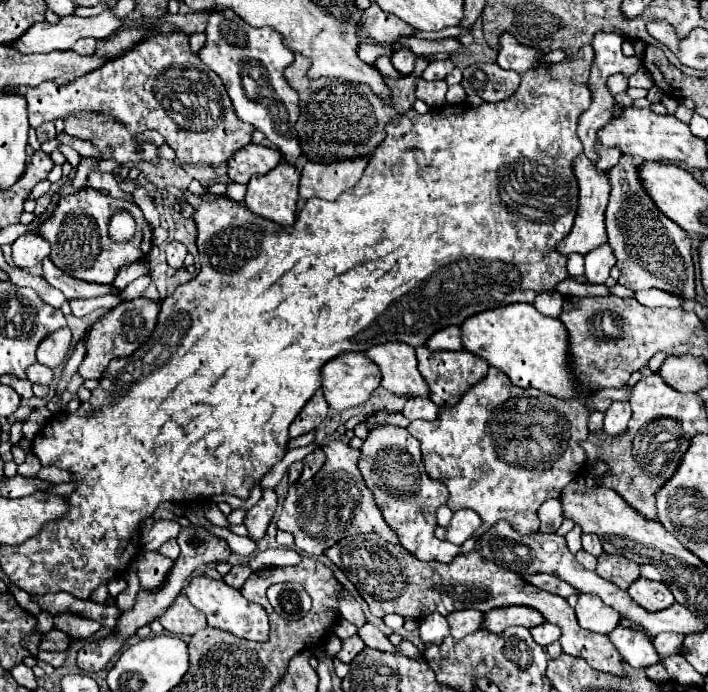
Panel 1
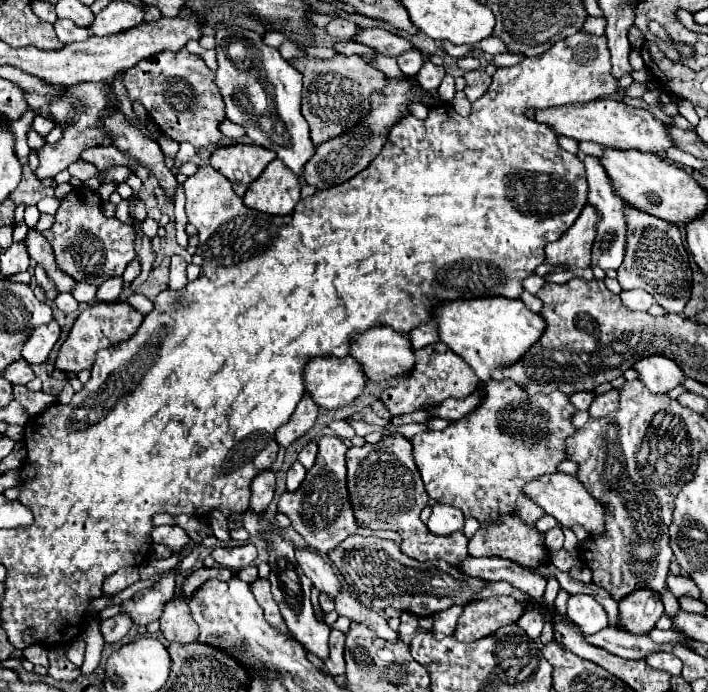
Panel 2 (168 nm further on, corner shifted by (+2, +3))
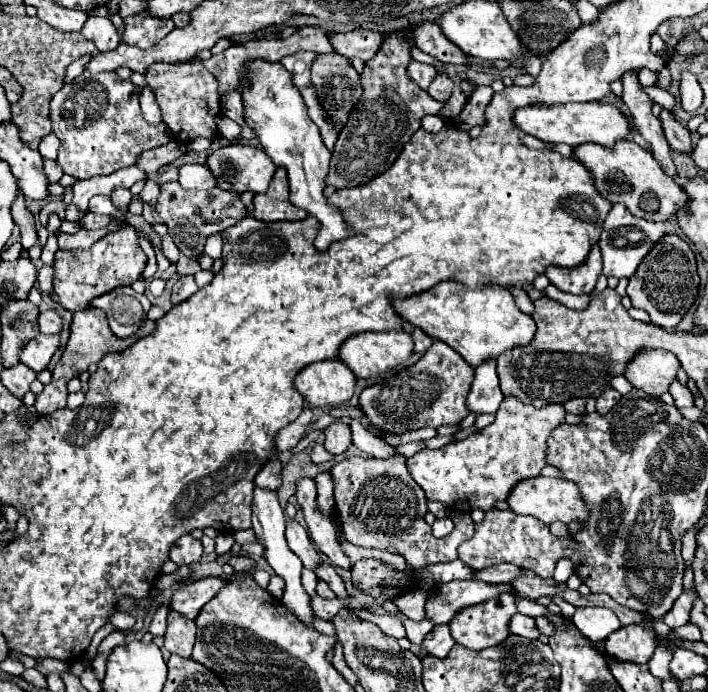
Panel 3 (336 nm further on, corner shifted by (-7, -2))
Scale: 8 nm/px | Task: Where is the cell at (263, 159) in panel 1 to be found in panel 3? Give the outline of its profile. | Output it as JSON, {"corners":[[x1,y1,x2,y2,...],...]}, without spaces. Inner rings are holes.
{"corners":[[240,143,212,151,206,167,214,173,216,187,232,193,262,193,276,171,276,165,262,149]]}

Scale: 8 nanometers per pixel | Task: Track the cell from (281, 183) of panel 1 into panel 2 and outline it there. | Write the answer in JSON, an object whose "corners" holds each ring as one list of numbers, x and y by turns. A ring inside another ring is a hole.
{"corners":[[273,160,247,188,243,202,245,206,259,212,285,216,293,212,295,204,299,202,301,186,303,184,297,174,289,172,289,168,285,168,281,160]]}

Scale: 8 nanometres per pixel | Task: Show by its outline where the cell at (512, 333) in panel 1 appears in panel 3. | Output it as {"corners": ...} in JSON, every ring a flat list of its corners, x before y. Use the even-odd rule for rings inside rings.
{"corners":[[444,281,434,289,426,289,426,293,418,293,418,297,394,301,394,307,406,323,426,331,430,339,444,341,472,367,518,345,528,345,536,329,534,319,516,307,510,291,498,289,498,285,486,289,462,289,462,285,454,285,454,281]]}

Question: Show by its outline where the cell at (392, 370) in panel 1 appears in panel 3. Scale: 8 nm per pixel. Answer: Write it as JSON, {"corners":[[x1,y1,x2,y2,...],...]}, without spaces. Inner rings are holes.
{"corners":[[366,331,366,333,356,333,354,337,348,337,338,351,338,359,342,363,346,363,356,377,376,377,404,361,408,361,408,357,412,355,412,335,408,331,384,331,384,333,376,333,376,331]]}

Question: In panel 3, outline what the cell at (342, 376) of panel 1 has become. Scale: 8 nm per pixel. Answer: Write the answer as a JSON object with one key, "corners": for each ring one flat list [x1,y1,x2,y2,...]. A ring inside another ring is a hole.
{"corners":[[338,359,312,363,294,379,298,393,314,407,338,407,346,403,354,395,354,385,354,373]]}

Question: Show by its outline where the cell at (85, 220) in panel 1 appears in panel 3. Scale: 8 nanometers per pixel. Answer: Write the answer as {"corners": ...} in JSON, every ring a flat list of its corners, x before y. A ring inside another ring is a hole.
{"corners":[[126,225,114,233,108,233,88,249,80,251,62,251,58,249,54,259,54,277,50,299,62,305,66,311,82,311,88,307,92,297,100,297,122,285,132,285,140,279,146,267,146,253,138,243,136,229]]}

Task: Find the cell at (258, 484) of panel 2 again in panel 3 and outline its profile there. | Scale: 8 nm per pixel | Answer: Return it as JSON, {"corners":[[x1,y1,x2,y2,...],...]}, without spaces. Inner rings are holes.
{"corners":[[270,455,266,465,258,471,258,477,254,477,254,483,256,483,256,487,276,491,280,487,280,483,282,483,280,473,282,473,282,465,280,465,278,455]]}

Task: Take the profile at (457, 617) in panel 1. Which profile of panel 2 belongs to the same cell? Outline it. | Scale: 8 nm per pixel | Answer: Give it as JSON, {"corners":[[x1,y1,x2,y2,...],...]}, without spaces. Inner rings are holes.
{"corners":[[453,606,453,608,447,608,445,612,437,612,433,616,433,620,435,620,433,622,433,630,435,630,435,636,439,640,445,638,445,636,451,636,455,632,455,626,457,626,457,620,459,620,461,612,463,612,463,608]]}

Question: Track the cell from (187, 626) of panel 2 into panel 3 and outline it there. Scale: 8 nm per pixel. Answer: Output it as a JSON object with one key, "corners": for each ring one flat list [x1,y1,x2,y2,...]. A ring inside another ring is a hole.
{"corners":[[168,613,168,631,164,635,164,647,180,657,190,657,196,641,196,623,180,613]]}

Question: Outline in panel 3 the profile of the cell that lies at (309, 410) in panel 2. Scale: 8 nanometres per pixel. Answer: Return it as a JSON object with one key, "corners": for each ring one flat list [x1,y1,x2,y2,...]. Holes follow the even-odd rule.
{"corners":[[304,409,296,421,282,427,280,433,276,433,276,449,278,451,290,451,306,435,310,419,312,419,312,411]]}

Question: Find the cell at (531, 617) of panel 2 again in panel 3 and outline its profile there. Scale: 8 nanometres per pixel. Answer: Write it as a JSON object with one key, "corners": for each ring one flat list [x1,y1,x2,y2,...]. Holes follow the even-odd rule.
{"corners":[[516,613,510,619,508,629,510,629,512,635,520,635,520,637,526,637,526,639,538,639,538,635,540,635,540,631,534,625,534,619,526,617,526,615,520,615,520,613]]}

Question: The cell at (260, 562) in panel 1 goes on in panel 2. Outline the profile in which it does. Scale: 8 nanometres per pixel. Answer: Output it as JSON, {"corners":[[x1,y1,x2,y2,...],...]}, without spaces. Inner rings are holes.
{"corners":[[296,549,295,554,297,563,303,572,313,580,313,586,319,592,327,594,329,598,335,598,343,590,341,580,333,572,333,566,326,562,321,555,309,549]]}

